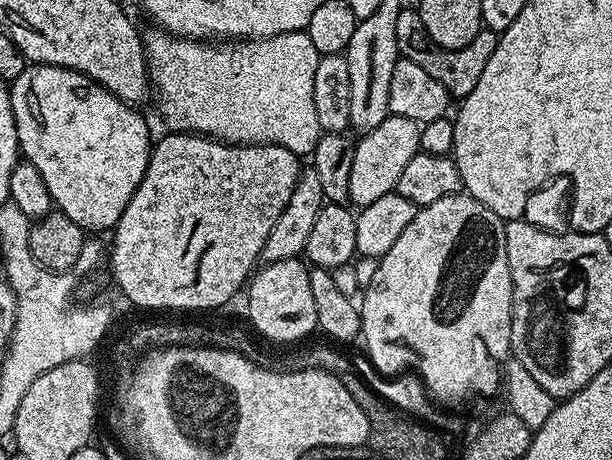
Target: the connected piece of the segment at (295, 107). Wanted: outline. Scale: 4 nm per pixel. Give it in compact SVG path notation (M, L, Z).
M160 29L152 30L146 30L143 35L145 60L149 63L149 81L155 95L157 91L157 111L170 132L204 135L238 145L277 144L299 157L313 153L323 134L312 96L320 55L307 31L292 31L263 39L221 41L218 47L212 47L209 41L186 39Z

